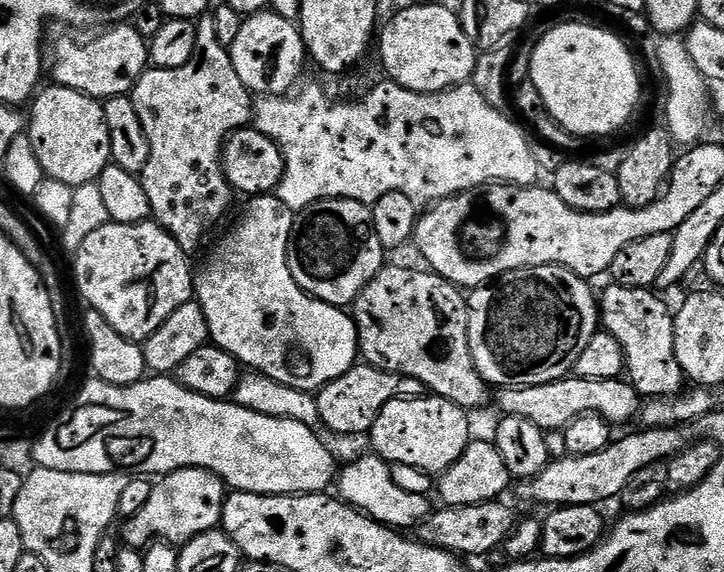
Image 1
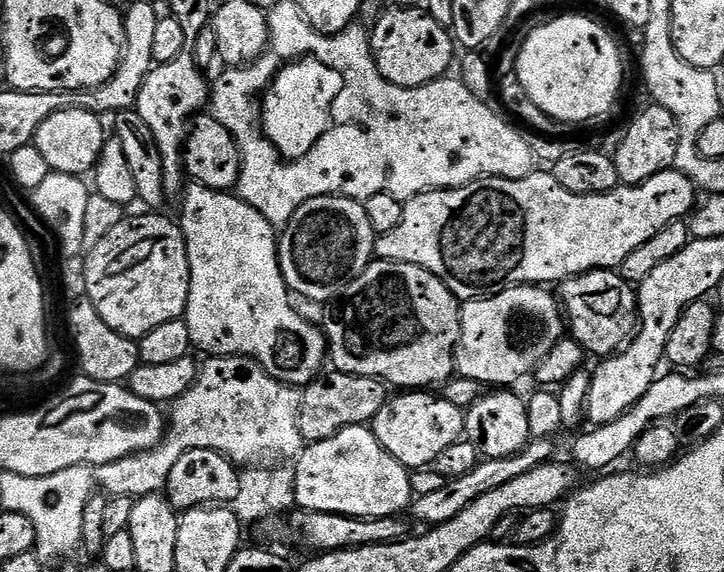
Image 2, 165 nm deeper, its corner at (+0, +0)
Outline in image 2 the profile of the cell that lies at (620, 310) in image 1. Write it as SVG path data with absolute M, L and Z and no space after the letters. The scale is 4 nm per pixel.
M595 268L593 272L572 276L559 285L558 299L571 339L582 345L585 353L593 352L596 358L617 355L638 331L638 292L621 278L619 271Z

